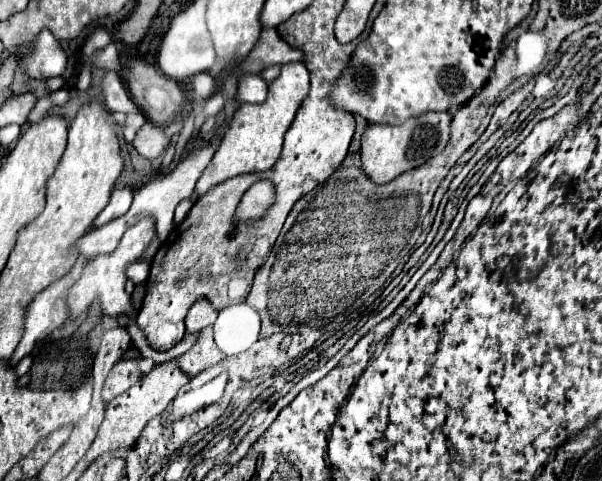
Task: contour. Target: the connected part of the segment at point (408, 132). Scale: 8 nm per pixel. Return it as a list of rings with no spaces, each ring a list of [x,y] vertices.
[[[424,113],[420,117],[406,119],[402,125],[368,125],[362,133],[362,169],[374,183],[388,183],[398,175],[424,165],[434,155],[442,153],[450,139],[450,113]]]

